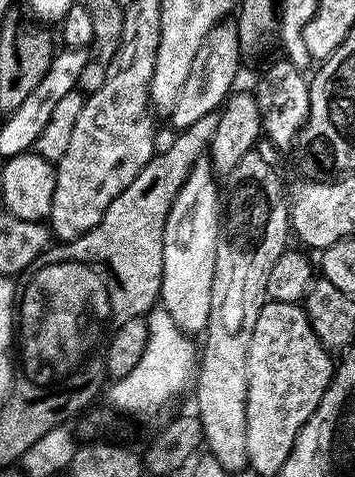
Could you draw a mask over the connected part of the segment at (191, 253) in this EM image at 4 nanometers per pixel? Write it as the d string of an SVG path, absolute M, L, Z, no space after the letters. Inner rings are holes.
M208 161L196 162L183 188L179 188L171 212L167 212L163 232L163 280L159 302L187 336L200 335L211 316L211 284L223 213L223 194L216 180Z

